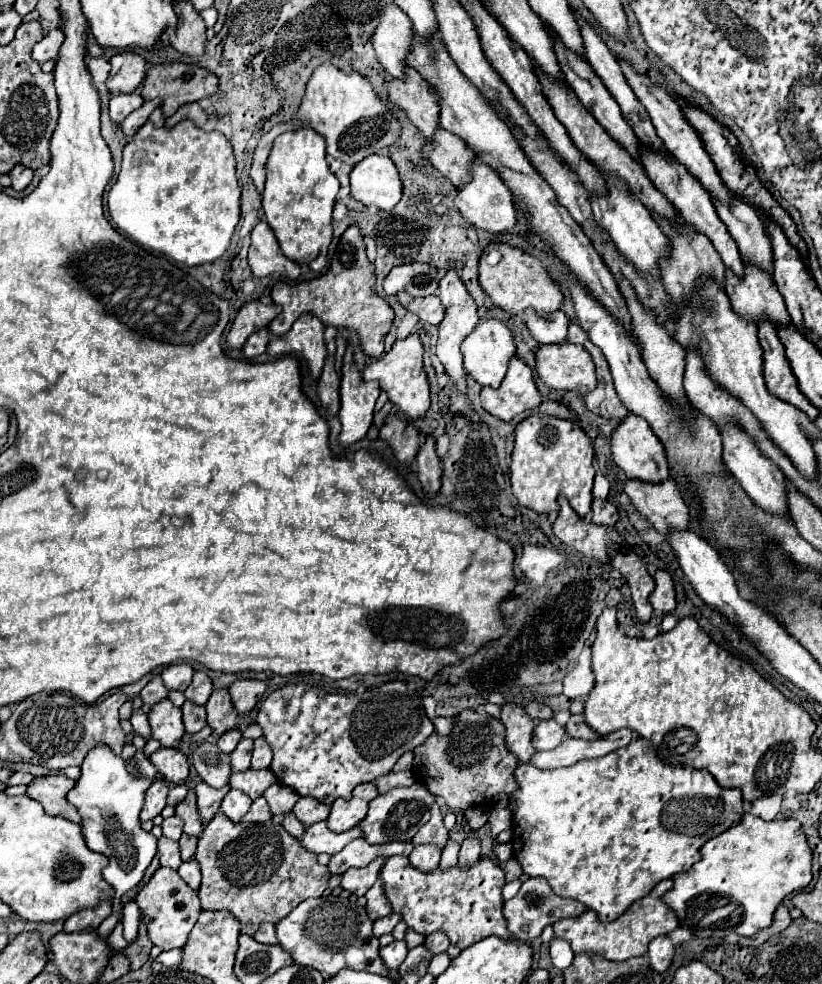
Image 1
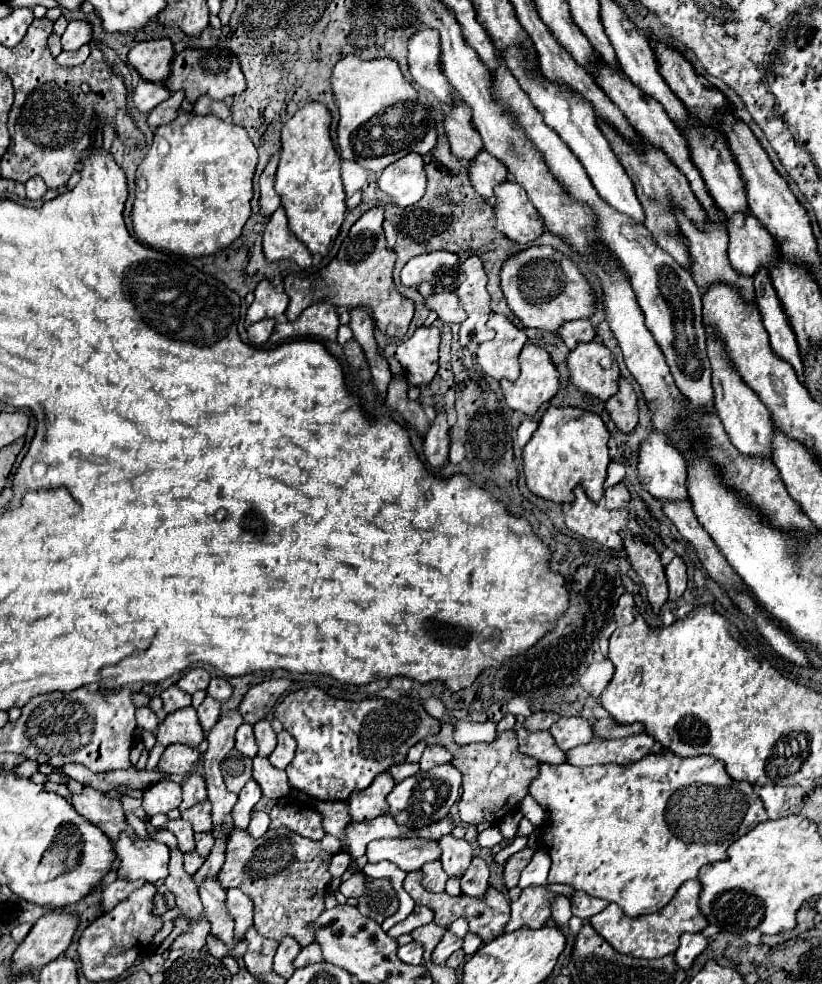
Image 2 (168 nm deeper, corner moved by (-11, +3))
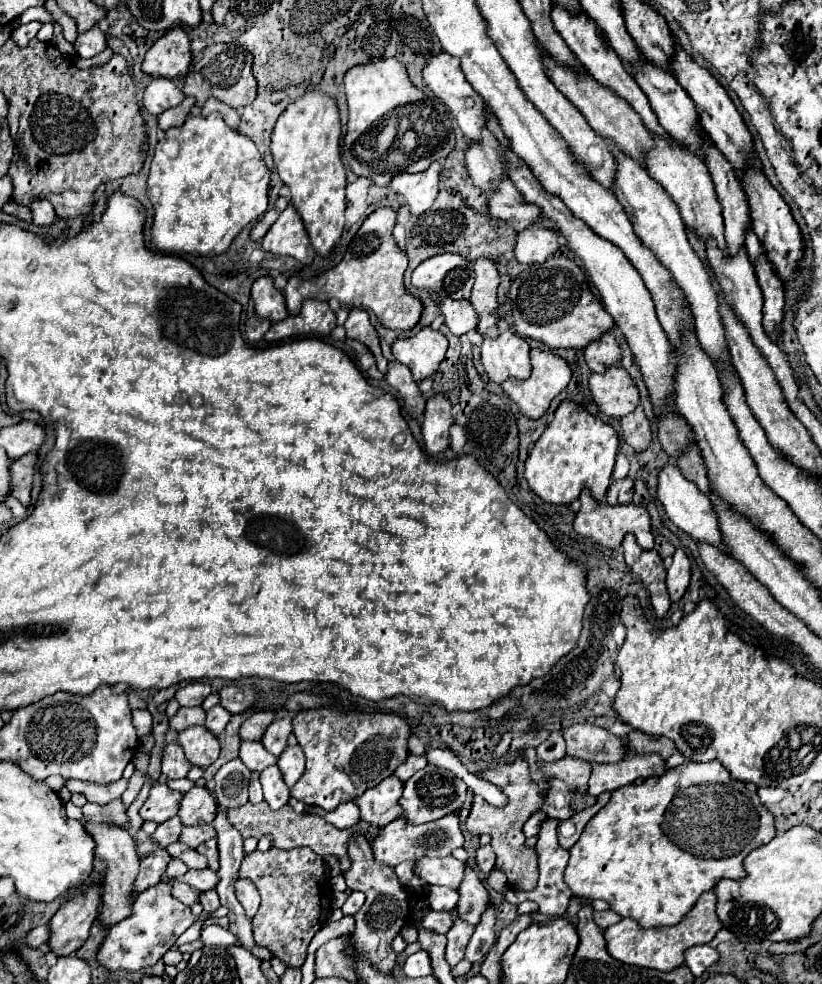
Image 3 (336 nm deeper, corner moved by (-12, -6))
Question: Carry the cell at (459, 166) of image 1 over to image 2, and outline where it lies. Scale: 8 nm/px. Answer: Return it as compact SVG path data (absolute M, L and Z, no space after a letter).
M481 151L469 163L469 177L471 177L475 191L485 201L489 201L489 199L493 199L493 187L497 187L497 183L507 181L507 167L493 155L489 155L487 151Z

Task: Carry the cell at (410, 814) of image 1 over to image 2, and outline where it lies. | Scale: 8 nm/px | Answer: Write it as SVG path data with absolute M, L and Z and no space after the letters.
M445 763L397 783L393 791L387 795L387 803L391 807L389 813L395 817L399 825L405 823L411 827L425 827L443 819L453 807L453 803L459 799L459 795L461 795L461 773L451 763Z

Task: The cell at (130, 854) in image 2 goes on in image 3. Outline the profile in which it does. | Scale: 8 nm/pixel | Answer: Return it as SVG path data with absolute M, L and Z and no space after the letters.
M162 878L164 882L168 882L170 886L172 886L172 896L174 898L178 898L182 904L186 904L186 906L190 906L192 902L196 902L198 900L198 892L194 890L194 888L190 888L188 884L184 884L184 882L180 882L180 880L176 880L176 878Z

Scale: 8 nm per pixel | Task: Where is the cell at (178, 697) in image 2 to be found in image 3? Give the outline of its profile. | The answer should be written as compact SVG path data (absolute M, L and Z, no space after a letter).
M198 706L198 708L180 708L172 718L170 718L170 728L180 732L182 728L194 726L194 724L204 724L206 712Z

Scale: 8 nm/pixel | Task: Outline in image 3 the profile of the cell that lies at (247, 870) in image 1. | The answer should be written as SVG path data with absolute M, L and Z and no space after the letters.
M270 848L268 852L254 850L244 856L238 878L250 880L262 896L260 910L252 920L256 944L268 948L272 956L284 964L302 966L310 940L326 924L328 918L330 888L324 858L310 852L310 848Z

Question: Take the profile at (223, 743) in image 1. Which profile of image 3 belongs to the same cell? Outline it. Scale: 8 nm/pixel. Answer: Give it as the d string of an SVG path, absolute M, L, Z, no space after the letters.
M244 740L240 744L240 760L252 770L252 772L262 772L266 766L276 764L276 756L272 756L260 742L250 742Z

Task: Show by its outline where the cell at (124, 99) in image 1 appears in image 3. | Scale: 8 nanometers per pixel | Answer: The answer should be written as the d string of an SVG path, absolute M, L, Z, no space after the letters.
M154 78L144 90L142 104L150 114L160 116L164 110L168 110L172 106L178 106L182 100L184 100L184 94L174 80Z

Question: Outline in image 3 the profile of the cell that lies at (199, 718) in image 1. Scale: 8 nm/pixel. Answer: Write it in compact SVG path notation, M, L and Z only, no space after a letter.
M220 704L218 706L214 706L212 710L208 710L206 712L206 728L214 734L214 736L218 736L224 728L226 728L226 724L230 722L230 712L226 712Z

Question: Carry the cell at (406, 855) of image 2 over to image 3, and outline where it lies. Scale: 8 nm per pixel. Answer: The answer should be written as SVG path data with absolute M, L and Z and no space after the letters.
M422 856L414 862L414 876L424 880L426 884L440 884L456 890L458 880L462 880L462 868L464 862L452 856L444 856L444 858Z

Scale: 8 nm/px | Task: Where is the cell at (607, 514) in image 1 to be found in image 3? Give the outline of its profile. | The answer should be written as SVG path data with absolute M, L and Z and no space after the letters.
M624 478L624 480L618 480L618 482L610 484L610 488L606 492L606 502L608 504L630 504L632 494L634 494L632 480Z

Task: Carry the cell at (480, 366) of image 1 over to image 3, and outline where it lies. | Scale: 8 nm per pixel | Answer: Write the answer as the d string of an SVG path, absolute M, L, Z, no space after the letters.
M504 320L498 322L500 336L490 340L486 338L482 344L482 366L488 378L496 384L502 384L508 378L526 380L530 376L530 346L518 336Z

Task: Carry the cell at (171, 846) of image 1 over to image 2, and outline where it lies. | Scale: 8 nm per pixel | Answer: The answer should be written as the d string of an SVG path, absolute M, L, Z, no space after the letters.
M197 851L185 853L185 871L187 871L189 875L193 875L193 873L203 865L203 861L205 861L205 859L201 859L201 857L197 855Z

